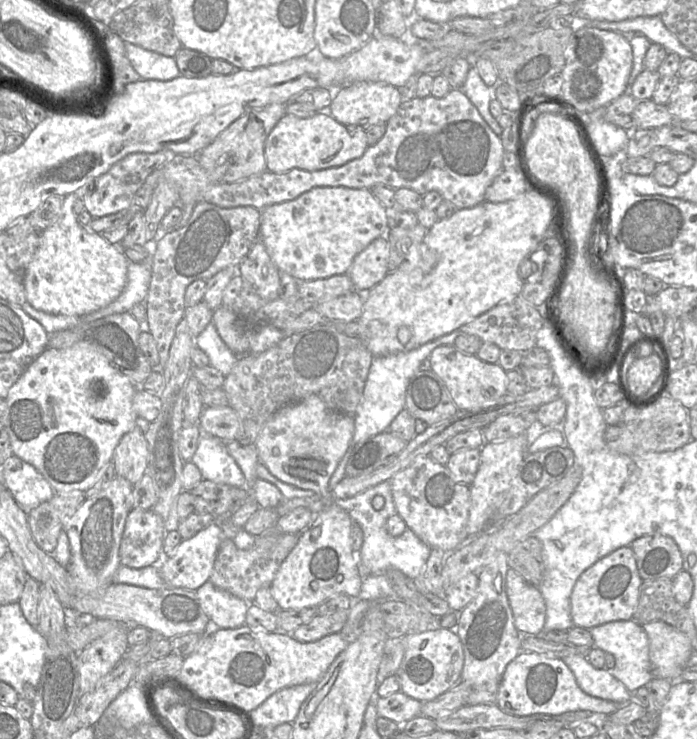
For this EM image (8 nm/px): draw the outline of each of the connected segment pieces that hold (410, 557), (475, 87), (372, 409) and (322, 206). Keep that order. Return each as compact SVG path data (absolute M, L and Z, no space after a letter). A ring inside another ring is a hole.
M390 481L381 482L358 495L334 500L334 502L347 511L352 521L357 523L363 531L364 543L358 554L363 578L365 575L379 574L389 568L395 568L412 580L420 580L432 548L421 541L409 528L398 537L393 537L388 533L387 520L392 515L397 514ZM377 495L382 496L385 501L384 506L379 510L374 509L372 505L372 500Z
M471 65L468 71L466 81L462 86L462 90L478 109L479 113L491 127L491 129L500 136L503 129L489 110L493 89L484 83L474 65Z
M459 329L454 330L449 334L427 342L413 350L387 356L375 356L373 358L364 386L362 401L353 414L355 429L351 446L342 457L335 472L331 476L329 482L330 489L334 489L335 486L346 476L345 468L352 455L352 445L388 430L393 419L405 408L407 385L412 376L420 369L421 363L429 357L436 347L442 345L454 345L454 341L459 334Z
M314 187L293 200L262 209L259 239L279 271L302 282L346 274L355 256L388 231L388 210L370 189Z

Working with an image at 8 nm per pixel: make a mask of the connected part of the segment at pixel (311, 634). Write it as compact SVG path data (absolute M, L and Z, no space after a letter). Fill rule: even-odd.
M340 609L323 616L317 615L308 624L296 628L291 636L299 642L314 642L333 633L340 633L348 619L349 610Z

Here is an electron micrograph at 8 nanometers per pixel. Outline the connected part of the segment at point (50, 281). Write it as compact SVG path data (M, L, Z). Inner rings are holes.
M76 193L64 197L61 217L41 232L39 246L25 271L23 285L27 302L49 314L92 313L114 301L126 286L129 261L120 247L77 222L73 206L78 198Z

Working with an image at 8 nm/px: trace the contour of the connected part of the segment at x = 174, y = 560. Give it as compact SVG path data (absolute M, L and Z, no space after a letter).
M215 521L189 539L183 539L171 556L163 556L157 564L159 573L170 588L183 588L195 591L209 581L217 552L224 538L224 532Z

